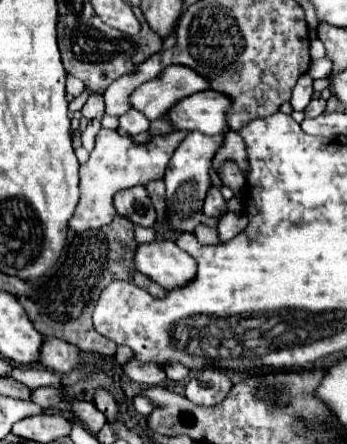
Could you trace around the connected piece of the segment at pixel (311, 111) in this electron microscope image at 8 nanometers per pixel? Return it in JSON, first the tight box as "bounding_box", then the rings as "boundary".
{"bounding_box":[305,97,325,117],"boundary":[[[321,97],[311,99],[311,103],[305,107],[305,117],[317,117],[321,113],[325,113],[325,99]]]}

